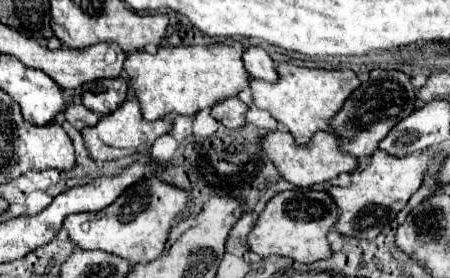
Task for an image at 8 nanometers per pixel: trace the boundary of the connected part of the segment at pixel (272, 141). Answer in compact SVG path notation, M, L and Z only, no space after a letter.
M276 130L276 132L268 132L262 138L262 148L266 148L278 174L284 176L294 186L314 186L320 182L330 182L342 172L356 170L356 158L340 150L340 140L332 132L316 132L308 144L298 146L290 132Z

